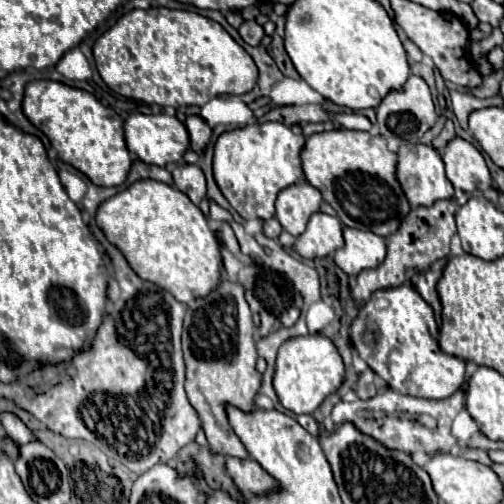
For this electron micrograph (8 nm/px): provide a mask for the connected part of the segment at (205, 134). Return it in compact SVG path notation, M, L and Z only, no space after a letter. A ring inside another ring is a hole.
M189 116L185 120L185 128L189 132L191 150L195 150L195 152L205 150L207 142L211 138L211 128L205 124L205 120L201 120L201 116Z

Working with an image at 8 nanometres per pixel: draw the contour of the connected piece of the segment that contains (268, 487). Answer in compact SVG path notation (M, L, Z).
M227 456L227 464L225 466L227 466L227 472L233 478L235 486L241 490L241 494L245 498L249 498L249 492L251 494L267 494L267 492L277 488L277 482L273 480L273 476L269 476L251 458L239 460L239 458Z

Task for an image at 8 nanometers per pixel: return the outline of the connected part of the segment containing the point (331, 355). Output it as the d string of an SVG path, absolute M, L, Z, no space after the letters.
M323 334L297 336L281 344L275 362L273 388L279 396L279 402L295 414L313 414L327 394L335 392L343 382L343 360L335 344Z

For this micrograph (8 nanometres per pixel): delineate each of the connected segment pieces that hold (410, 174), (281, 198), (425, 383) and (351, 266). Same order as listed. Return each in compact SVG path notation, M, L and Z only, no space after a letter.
M403 144L397 150L397 180L411 206L431 206L437 200L453 198L453 184L445 176L439 152L427 144Z
M299 180L297 184L287 186L277 194L275 218L289 234L297 238L305 230L311 214L319 210L321 202L321 192L317 192L317 188L313 188L309 182Z
M411 284L373 292L351 324L351 340L367 366L393 390L417 398L447 398L465 380L465 360L443 354L437 344L435 314Z
M343 226L345 246L335 250L335 264L349 276L357 276L365 268L377 268L385 260L385 240L369 230Z

